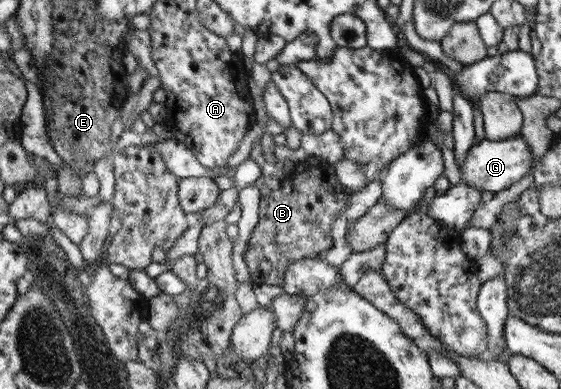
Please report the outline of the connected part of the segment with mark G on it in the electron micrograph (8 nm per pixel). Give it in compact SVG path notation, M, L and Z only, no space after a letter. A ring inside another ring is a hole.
M522 135L511 137L501 141L481 140L468 149L462 173L463 183L467 183L473 189L479 189L487 196L499 193L511 188L521 181L525 175L529 175L533 165L529 144Z

